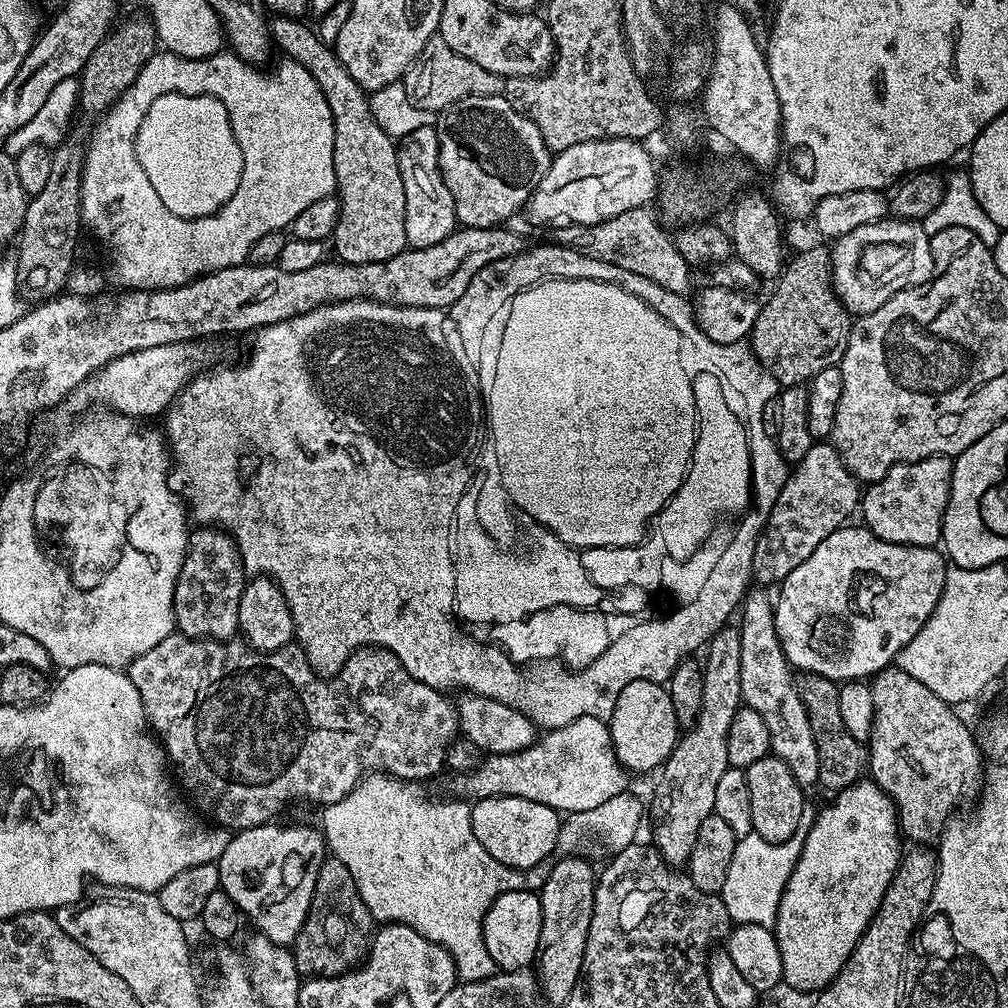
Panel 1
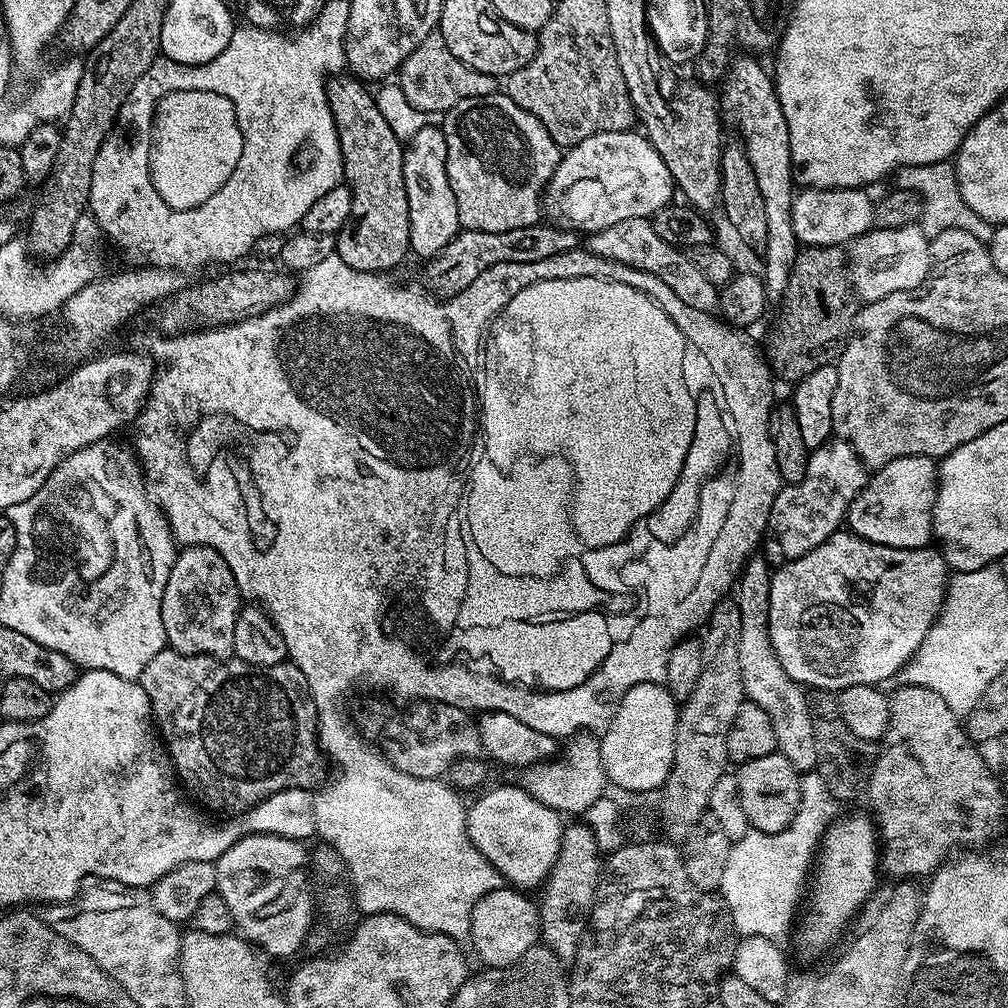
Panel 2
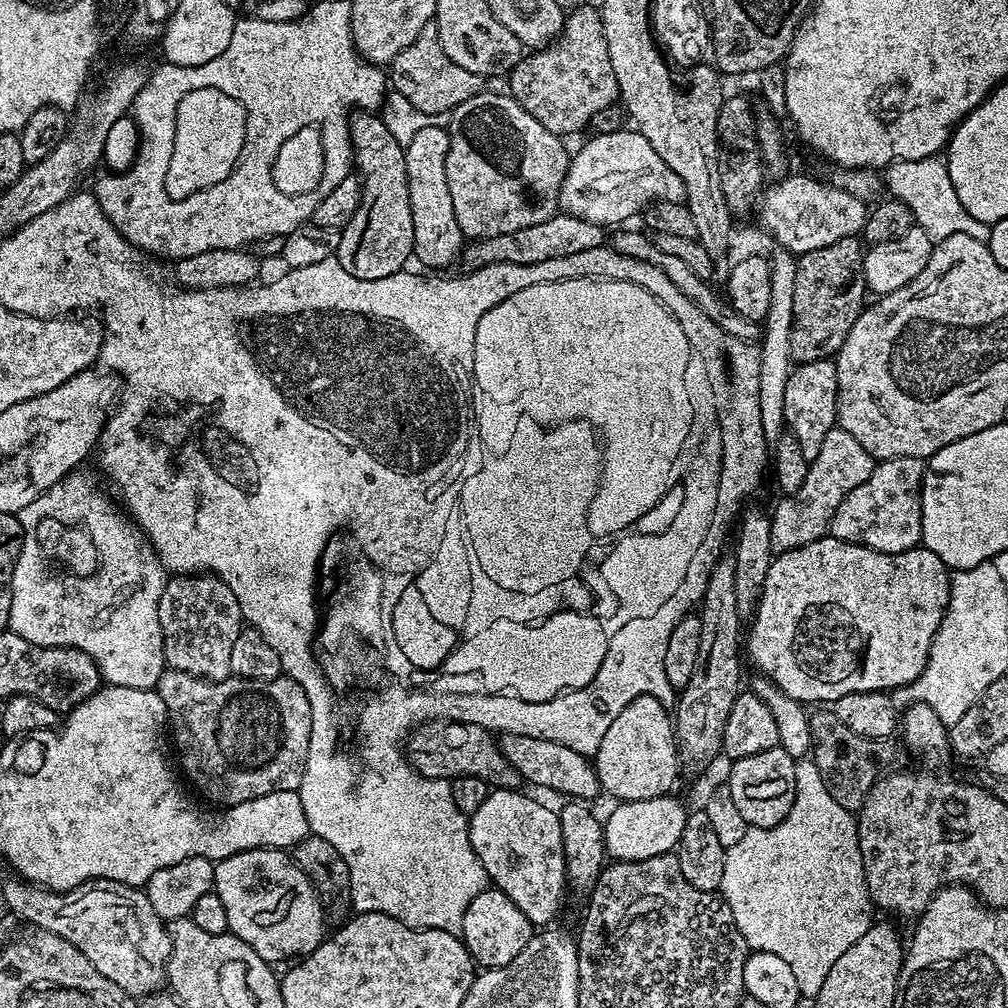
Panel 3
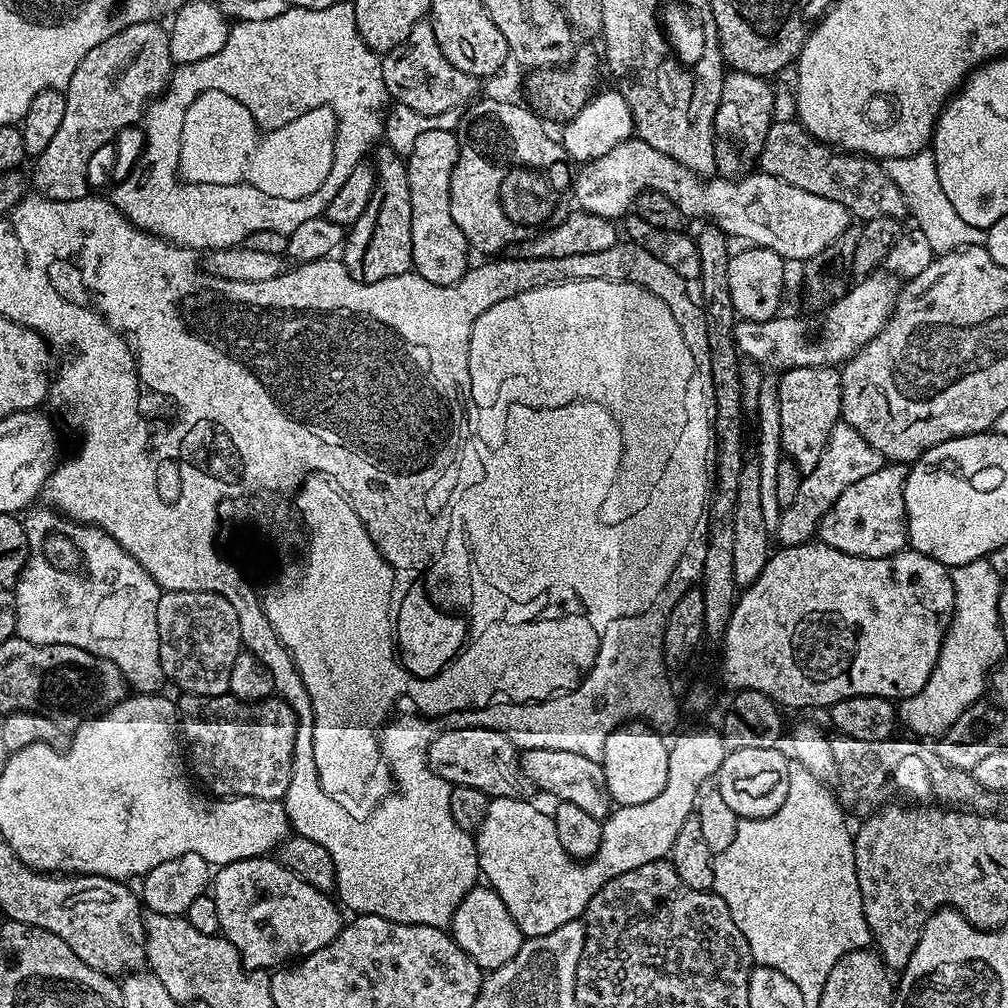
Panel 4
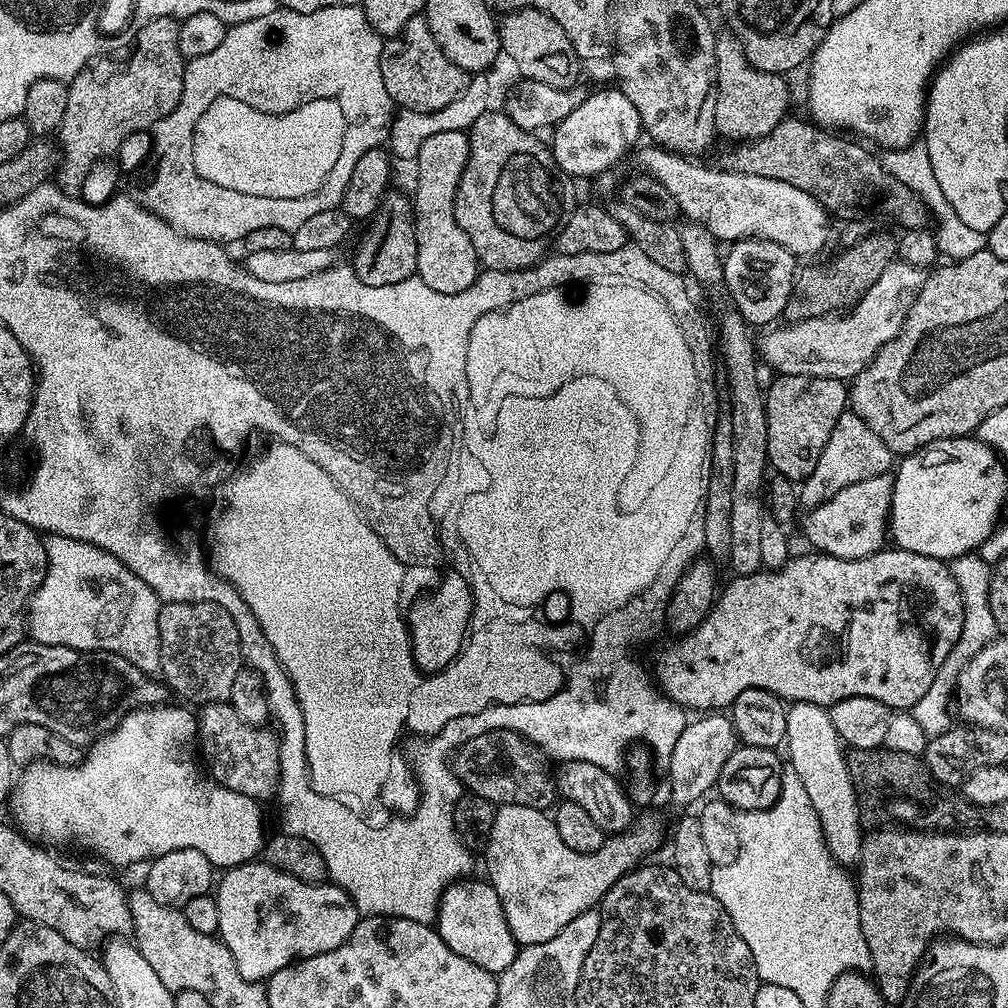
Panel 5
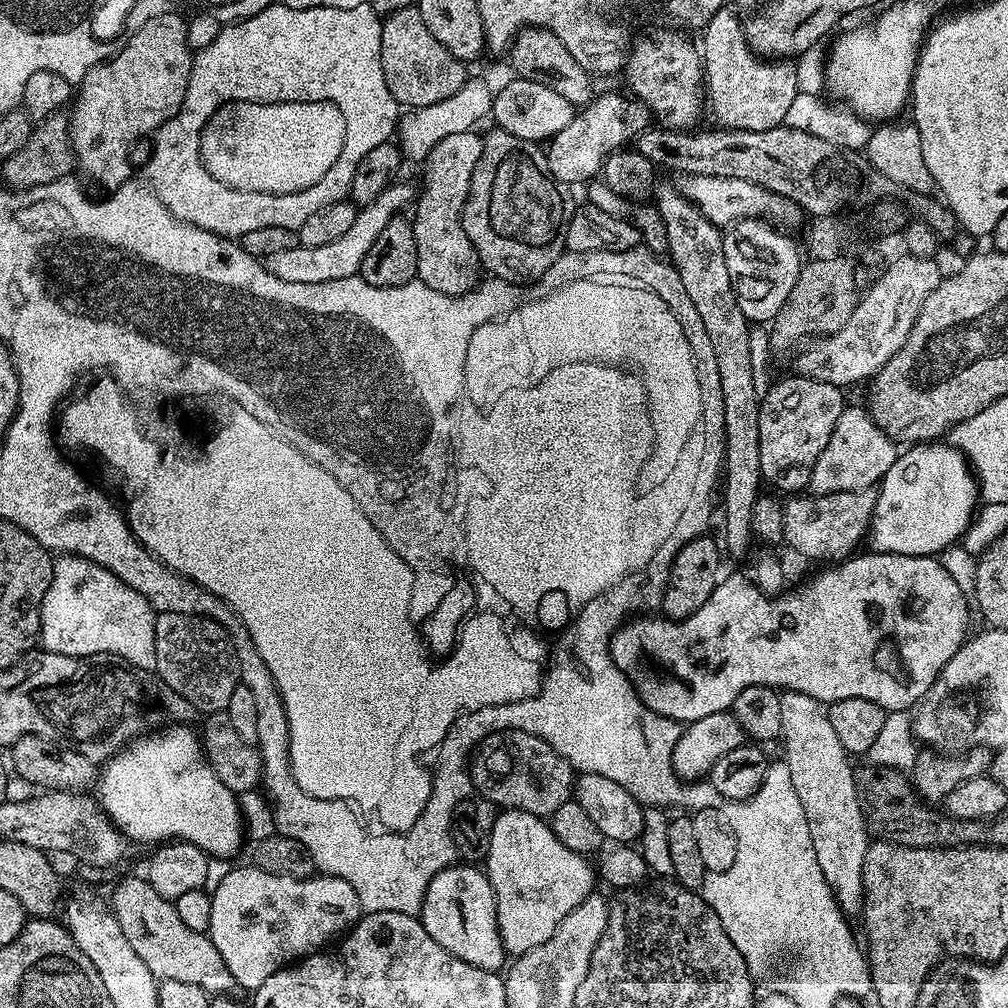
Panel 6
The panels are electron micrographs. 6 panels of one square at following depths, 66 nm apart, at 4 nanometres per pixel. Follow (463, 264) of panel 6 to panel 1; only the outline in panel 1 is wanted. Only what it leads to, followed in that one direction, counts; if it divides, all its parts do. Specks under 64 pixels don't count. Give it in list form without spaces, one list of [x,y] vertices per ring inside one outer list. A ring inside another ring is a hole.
[[[422,126],[403,136],[396,149],[398,170],[402,174],[402,190],[406,190],[406,238],[408,247],[425,248],[442,242],[456,231],[458,221],[454,198],[440,173],[440,147],[433,126]]]

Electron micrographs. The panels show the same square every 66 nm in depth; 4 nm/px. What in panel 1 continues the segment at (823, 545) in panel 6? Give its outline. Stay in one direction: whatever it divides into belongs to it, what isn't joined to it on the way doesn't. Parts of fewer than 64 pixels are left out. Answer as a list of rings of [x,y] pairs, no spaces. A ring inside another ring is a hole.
[[[946,456],[896,464],[881,480],[863,489],[858,505],[859,515],[864,515],[863,527],[886,542],[937,547],[952,489],[952,465],[953,461]]]

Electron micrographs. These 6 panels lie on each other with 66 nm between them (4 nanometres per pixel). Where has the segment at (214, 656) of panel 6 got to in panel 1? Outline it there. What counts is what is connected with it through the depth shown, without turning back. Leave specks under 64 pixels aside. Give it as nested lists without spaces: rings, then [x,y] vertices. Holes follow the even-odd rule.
[[[200,526],[188,537],[188,553],[174,586],[172,610],[179,635],[190,640],[226,642],[238,632],[238,606],[246,573],[236,541],[216,526]]]

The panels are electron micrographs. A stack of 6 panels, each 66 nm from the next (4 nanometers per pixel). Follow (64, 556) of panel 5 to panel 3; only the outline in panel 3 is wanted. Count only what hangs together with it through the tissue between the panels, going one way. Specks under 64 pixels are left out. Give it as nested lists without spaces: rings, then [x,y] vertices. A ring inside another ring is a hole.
[[[69,474],[59,480],[50,490],[46,490],[30,506],[19,512],[20,525],[24,530],[24,541],[18,562],[14,566],[12,575],[12,597],[10,598],[10,618],[8,628],[17,632],[26,642],[34,642],[38,646],[47,648],[77,648],[82,650],[96,663],[100,675],[111,686],[126,686],[127,688],[155,689],[160,682],[160,675],[166,670],[164,663],[164,643],[162,642],[162,626],[158,622],[158,602],[162,598],[162,590],[170,579],[164,564],[156,556],[156,549],[146,541],[142,532],[131,519],[122,522],[118,518],[118,511],[110,514],[111,499],[104,498],[96,493],[96,488],[84,476]]]

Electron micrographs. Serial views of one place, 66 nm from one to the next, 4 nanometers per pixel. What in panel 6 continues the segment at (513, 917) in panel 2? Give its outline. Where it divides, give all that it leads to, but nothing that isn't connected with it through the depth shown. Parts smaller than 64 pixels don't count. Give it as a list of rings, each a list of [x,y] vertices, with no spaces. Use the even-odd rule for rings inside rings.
[[[460,862],[434,874],[418,919],[424,925],[426,934],[430,934],[430,938],[434,938],[442,950],[454,954],[454,958],[462,958],[464,962],[470,962],[470,966],[478,966],[478,970],[500,972],[506,964],[506,953],[498,930],[494,890],[487,875],[476,868],[479,867]]]

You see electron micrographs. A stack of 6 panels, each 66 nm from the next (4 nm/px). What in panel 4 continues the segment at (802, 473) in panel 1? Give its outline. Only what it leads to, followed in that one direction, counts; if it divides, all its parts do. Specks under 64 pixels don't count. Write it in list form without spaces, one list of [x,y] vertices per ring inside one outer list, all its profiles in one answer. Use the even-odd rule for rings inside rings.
[[[843,422],[836,424],[834,430],[830,430],[822,458],[818,458],[818,466],[814,466],[814,470],[810,470],[801,479],[798,498],[794,498],[794,502],[790,502],[790,506],[781,511],[775,539],[780,539],[779,543],[785,548],[809,543],[817,535],[826,510],[838,502],[842,490],[854,486],[854,482],[866,478],[866,474],[874,474],[874,470],[881,468],[885,462],[878,450],[874,450],[874,446],[870,446],[870,442],[866,442],[866,438],[854,430],[854,426]]]

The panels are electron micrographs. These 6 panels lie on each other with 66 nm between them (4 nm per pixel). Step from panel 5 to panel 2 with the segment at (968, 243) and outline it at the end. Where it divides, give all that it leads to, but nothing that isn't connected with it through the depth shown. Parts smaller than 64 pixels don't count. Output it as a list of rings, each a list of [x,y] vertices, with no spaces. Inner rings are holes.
[[[951,161],[930,163],[926,166],[910,166],[897,169],[895,185],[902,189],[911,189],[921,199],[921,211],[918,226],[924,236],[937,236],[943,230],[962,229],[987,243],[993,237],[994,226],[988,220],[974,213],[962,198],[961,188],[956,182],[956,168]]]

